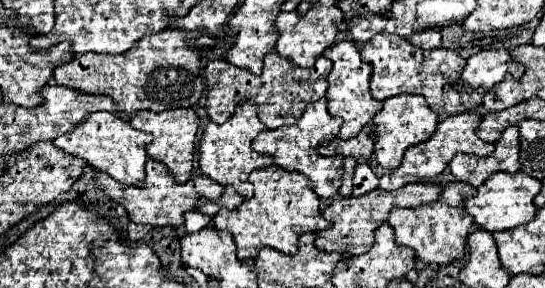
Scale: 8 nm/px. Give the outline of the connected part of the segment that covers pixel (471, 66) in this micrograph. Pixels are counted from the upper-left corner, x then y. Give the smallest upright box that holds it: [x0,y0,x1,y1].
[461,50,523,90]

